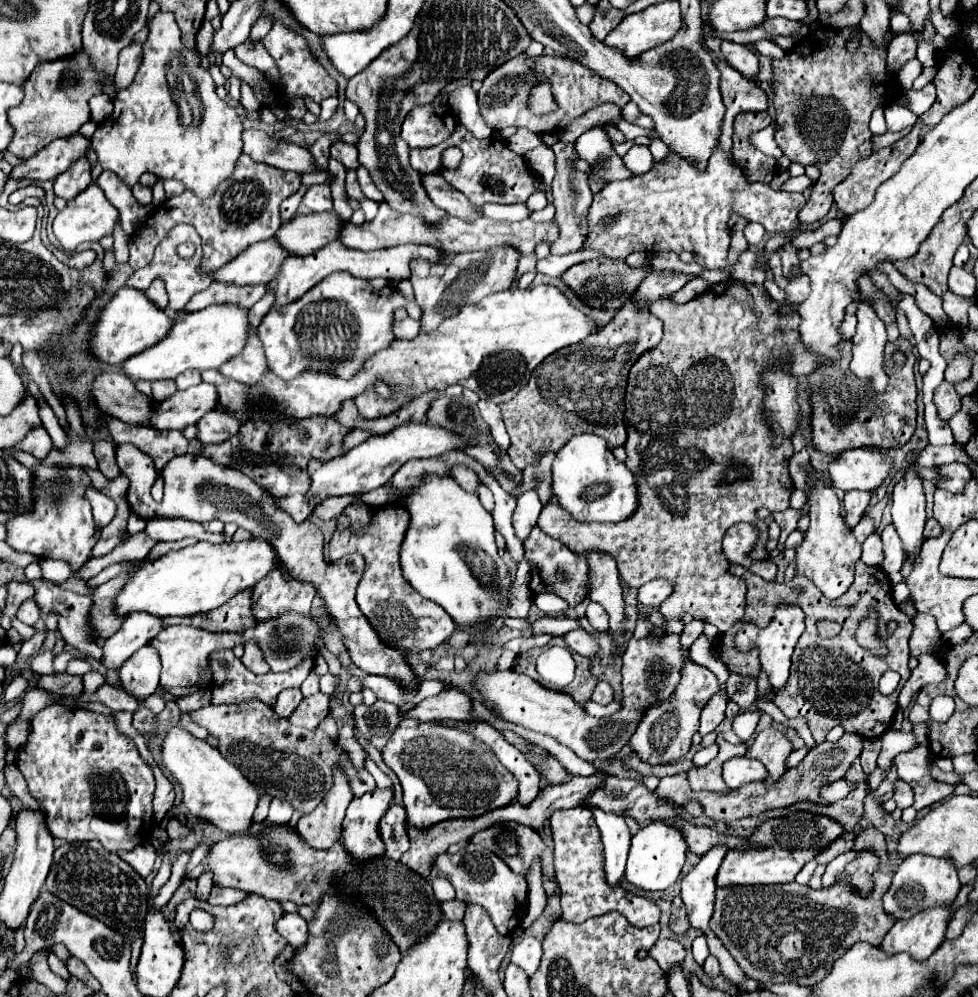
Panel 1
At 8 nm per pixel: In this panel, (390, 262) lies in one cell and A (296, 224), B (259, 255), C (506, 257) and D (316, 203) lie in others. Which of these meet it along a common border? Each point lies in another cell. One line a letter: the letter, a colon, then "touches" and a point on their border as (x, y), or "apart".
A: touches (316, 250)
B: touches (279, 270)
C: touches (425, 260)
D: apart

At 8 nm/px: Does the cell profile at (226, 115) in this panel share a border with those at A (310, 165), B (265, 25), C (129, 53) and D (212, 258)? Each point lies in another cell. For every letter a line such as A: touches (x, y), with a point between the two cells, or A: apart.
A: touches (242, 141)
B: apart
C: touches (137, 69)
D: touches (217, 187)

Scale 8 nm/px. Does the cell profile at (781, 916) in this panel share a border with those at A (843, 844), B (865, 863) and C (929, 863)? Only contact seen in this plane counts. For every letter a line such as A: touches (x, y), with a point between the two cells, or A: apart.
A: touches (855, 840)
B: touches (872, 874)
C: touches (883, 897)

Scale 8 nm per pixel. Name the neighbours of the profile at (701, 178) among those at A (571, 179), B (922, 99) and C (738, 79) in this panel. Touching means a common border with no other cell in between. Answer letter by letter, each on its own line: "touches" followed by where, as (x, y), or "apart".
A: touches (586, 223)
B: apart
C: touches (725, 149)

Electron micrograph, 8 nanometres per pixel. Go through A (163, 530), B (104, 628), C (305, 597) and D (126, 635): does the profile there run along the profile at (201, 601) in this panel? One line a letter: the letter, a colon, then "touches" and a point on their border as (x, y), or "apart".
A: touches (209, 542)
B: touches (117, 597)
C: touches (265, 576)
D: touches (147, 612)

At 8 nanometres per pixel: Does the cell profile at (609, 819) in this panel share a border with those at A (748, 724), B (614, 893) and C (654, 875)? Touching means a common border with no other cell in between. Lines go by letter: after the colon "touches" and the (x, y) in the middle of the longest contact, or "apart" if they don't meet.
A: apart
B: touches (602, 849)
C: touches (627, 855)

